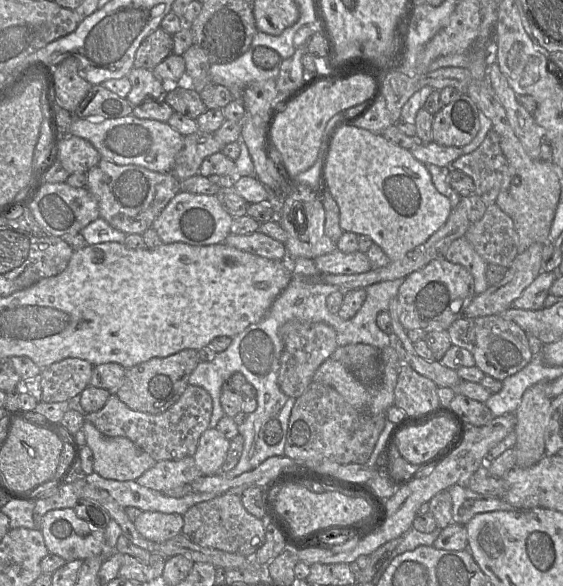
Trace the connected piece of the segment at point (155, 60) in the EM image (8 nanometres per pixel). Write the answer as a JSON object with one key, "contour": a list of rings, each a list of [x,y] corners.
{"contour":[[[160,27],[149,34],[136,51],[134,67],[153,70],[173,53],[173,36]]]}

